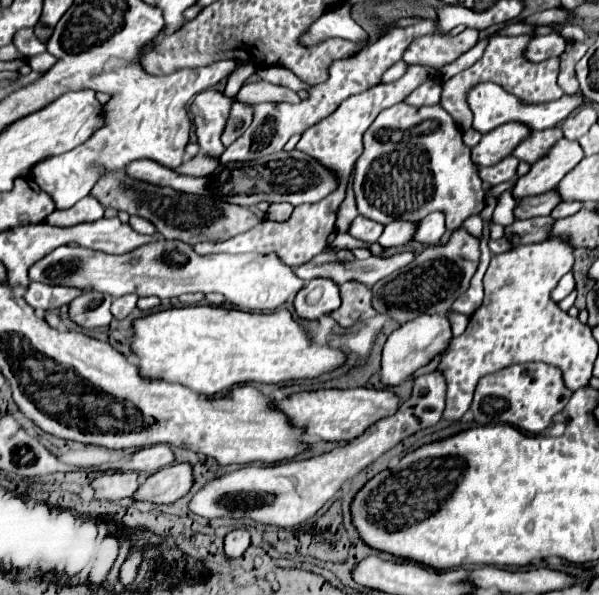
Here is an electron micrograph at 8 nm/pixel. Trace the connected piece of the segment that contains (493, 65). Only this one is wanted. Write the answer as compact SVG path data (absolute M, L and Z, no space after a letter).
M521 34L521 36L495 36L489 40L489 46L483 54L481 60L477 60L471 68L455 74L453 78L443 82L443 106L445 110L453 116L457 126L461 130L471 128L471 108L467 104L467 94L469 88L475 88L481 82L495 82L513 96L517 96L525 104L543 104L543 102L553 102L563 96L563 90L557 84L557 72L559 72L559 58L549 58L543 62L531 62L525 58L525 48L529 44L531 36Z

